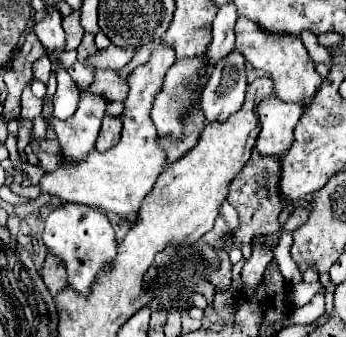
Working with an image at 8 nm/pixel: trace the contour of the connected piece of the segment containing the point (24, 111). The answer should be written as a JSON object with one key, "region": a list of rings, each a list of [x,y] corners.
{"region":[[[31,84],[26,86],[21,95],[21,117],[30,119],[31,121],[41,114],[43,100],[35,97],[31,92]]]}

